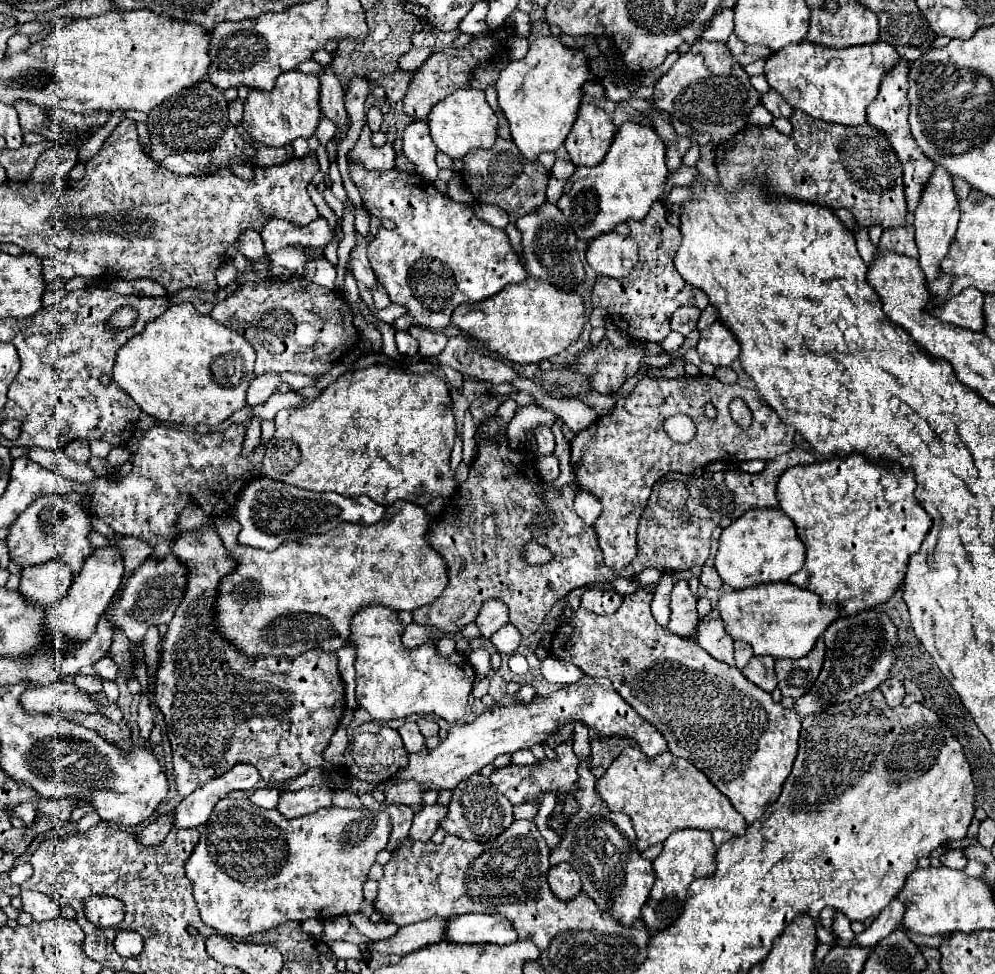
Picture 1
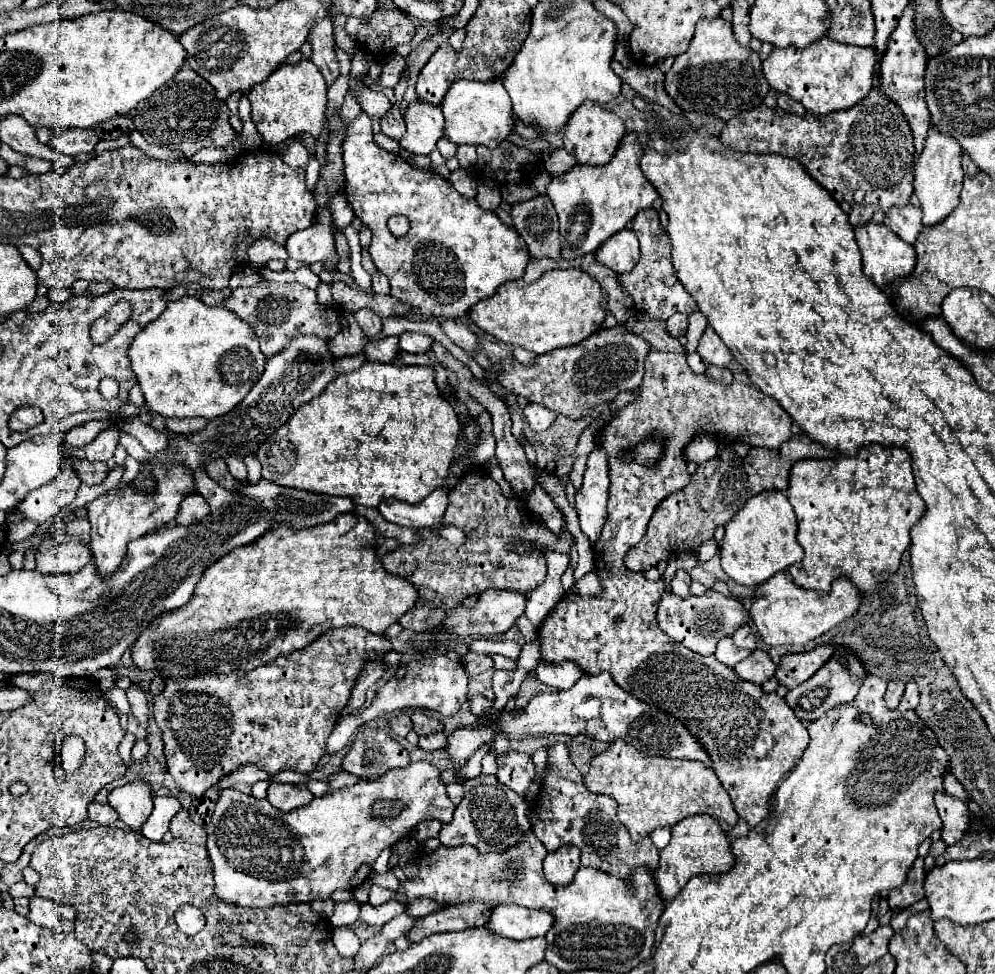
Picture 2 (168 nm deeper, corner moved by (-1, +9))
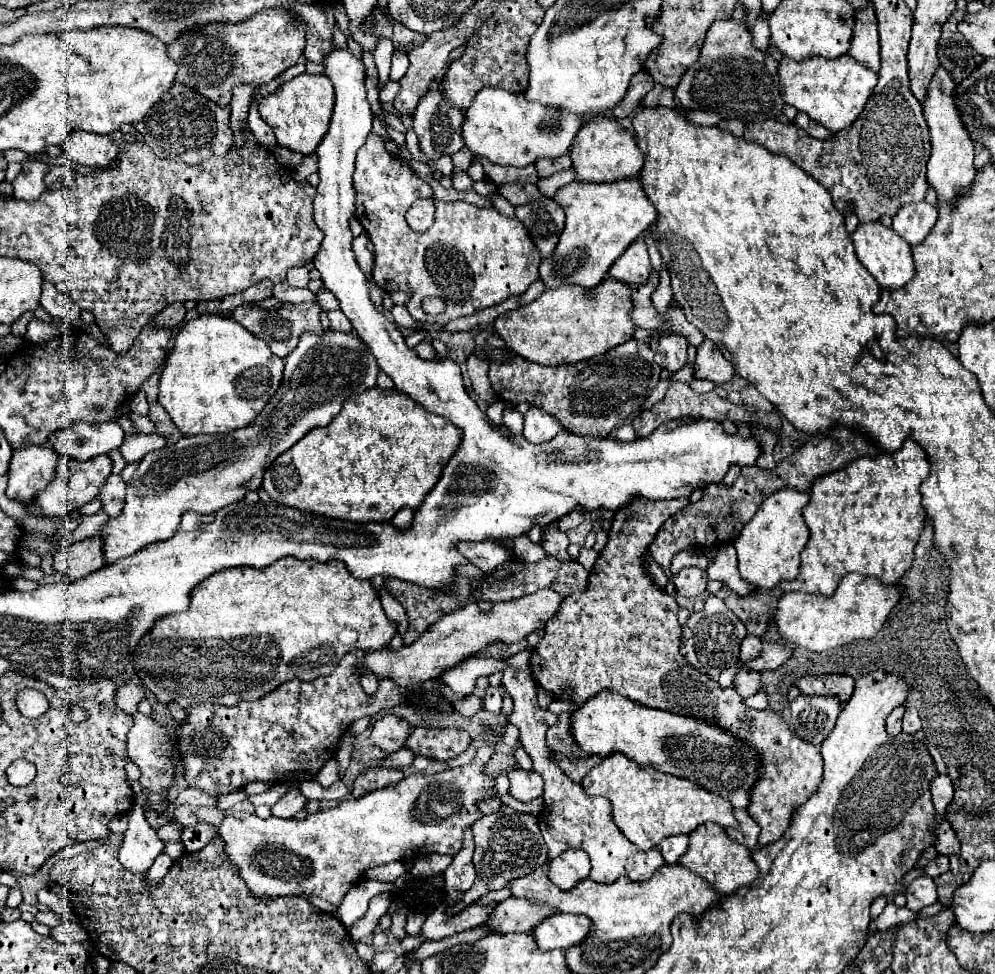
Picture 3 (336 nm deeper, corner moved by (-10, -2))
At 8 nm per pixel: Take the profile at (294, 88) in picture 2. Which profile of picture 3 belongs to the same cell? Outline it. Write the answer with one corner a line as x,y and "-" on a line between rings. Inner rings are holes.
302,73
286,83
282,83
274,93
266,95
258,103
260,117
274,129
278,145
300,151
304,155
310,155
320,145
320,139
324,139
328,131
328,123
334,109
334,89
332,81
320,73
320,75
308,75

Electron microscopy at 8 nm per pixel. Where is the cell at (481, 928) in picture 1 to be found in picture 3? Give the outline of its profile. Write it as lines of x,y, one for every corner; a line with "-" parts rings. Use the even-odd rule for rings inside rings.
556,913
538,923
532,929
532,937
542,951
550,949
568,949
584,941
590,929
590,919
584,915
570,915
570,913

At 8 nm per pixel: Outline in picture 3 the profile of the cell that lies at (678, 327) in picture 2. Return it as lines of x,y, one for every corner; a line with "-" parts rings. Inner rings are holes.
664,335
654,353
656,353
656,363
668,371
678,371
680,367
686,365
686,349
688,349
688,341
682,335

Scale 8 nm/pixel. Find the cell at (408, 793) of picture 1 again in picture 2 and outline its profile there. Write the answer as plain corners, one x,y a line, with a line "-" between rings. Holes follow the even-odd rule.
411,762
405,768
385,772
377,780
361,780
353,786
327,792
325,796
291,812
280,812
271,808
267,800
257,800
251,794
227,788
221,792
213,818
207,826
207,850
215,874
215,894
229,904
245,908
327,900
337,888
351,890
363,884
377,856
387,846
409,836
419,822
439,820
449,824
453,820
453,812
455,804
447,796
441,772
429,762

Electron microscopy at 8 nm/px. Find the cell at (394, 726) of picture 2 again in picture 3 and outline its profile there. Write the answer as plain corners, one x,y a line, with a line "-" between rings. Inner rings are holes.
386,715
374,723
372,741
380,749
394,753
404,747
410,733
412,733
412,725
408,721
396,717
396,715

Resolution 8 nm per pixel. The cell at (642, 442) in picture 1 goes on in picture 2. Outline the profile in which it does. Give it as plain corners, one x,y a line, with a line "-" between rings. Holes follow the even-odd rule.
651,352
645,360
643,384
637,390
639,390
639,396
623,410
619,410
619,414
601,430
601,436
599,436
599,444
605,448
609,458
609,478
611,478
607,522
603,524
603,532
593,546
593,560
595,560
597,576
601,580
601,592
599,596
565,594
557,602
553,612
537,628
537,636
541,640
541,660
549,664
571,660
589,676
595,676
607,670
623,690
679,718
689,728
689,732
695,734
699,742
707,748
713,770
719,776
723,788
729,792
735,812
743,820
747,820
751,828
755,828
761,820
767,818
769,802
779,782
787,778
787,774
801,760
803,750
809,746
807,728
791,712
785,698
777,696
775,692
773,694
761,692
757,684
739,680
739,676
735,676
731,668
719,664
715,656
699,656
687,650
685,646
681,646
679,642
673,642
667,634
663,634
661,628
657,626
657,606
663,596
665,582
663,580
649,582
643,576
643,572
629,570
623,558
645,536
647,524
655,508
661,504
661,500
671,496
671,492
683,490
689,484
691,474
685,470
683,446
691,440
693,434
709,432
709,434
721,434
729,442
739,440
749,446
777,448
791,438
791,416
771,396
765,396
755,386
741,384
741,382
733,382
731,386
725,386
707,374
695,374
687,364
685,354
-
649,434
657,434
665,438
665,454
659,464
651,468
643,468
619,458
621,452
631,450

